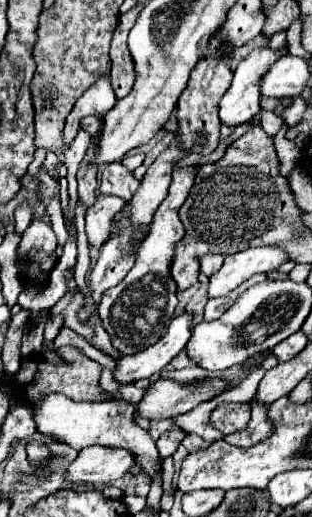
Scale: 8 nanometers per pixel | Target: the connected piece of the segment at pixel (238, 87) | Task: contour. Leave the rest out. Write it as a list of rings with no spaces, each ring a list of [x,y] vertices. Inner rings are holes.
[[[270,47],[254,49],[236,69],[232,87],[220,99],[220,123],[228,127],[238,127],[258,113],[258,77],[266,65],[272,65],[278,57],[286,55],[286,51],[272,51]]]

